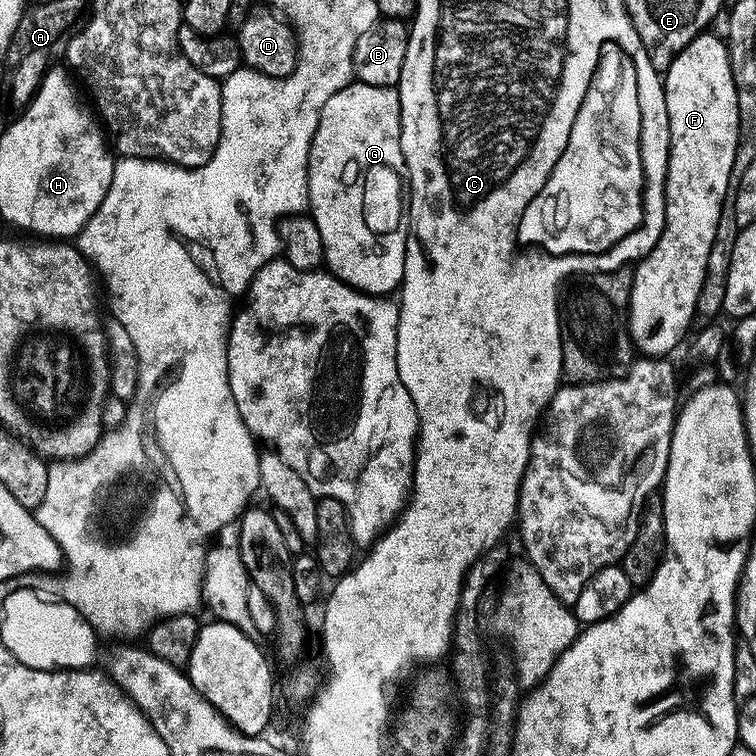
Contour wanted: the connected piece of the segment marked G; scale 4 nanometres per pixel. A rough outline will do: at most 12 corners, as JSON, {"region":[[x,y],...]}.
{"region":[[400,93],[322,106],[308,208],[324,264],[370,296],[404,282]]}

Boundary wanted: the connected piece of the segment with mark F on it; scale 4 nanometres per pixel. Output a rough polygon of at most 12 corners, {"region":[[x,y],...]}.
{"region":[[728,45],[663,73],[664,229],[628,332],[667,357],[696,316],[740,141]]}

